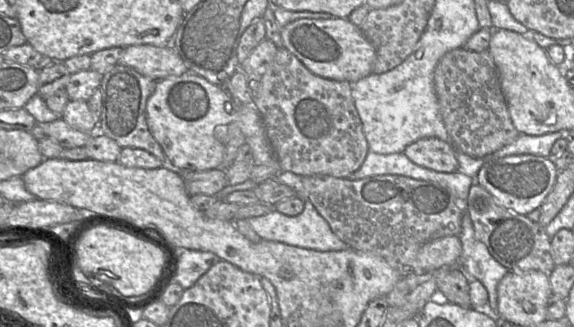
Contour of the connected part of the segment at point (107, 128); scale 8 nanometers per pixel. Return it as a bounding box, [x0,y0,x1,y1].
[98,64,188,175]

